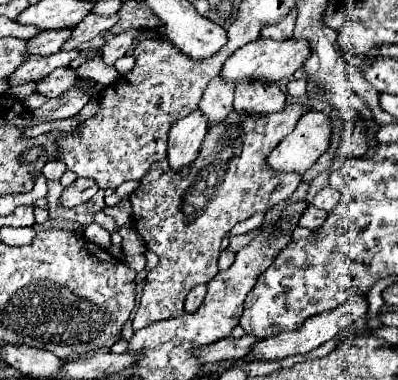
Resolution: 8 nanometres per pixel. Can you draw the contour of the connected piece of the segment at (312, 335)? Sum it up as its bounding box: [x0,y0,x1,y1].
[251,293,369,361]

